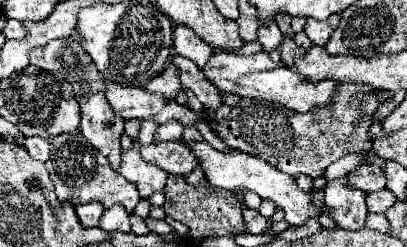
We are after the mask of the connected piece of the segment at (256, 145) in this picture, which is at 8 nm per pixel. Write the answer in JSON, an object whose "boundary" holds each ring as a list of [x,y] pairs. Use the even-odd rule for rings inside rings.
{"boundary":[[[340,82],[334,104],[338,106],[333,108],[333,112],[309,112],[309,114],[297,114],[287,108],[279,108],[277,112],[265,112],[265,100],[241,98],[239,104],[231,108],[227,118],[215,124],[217,130],[215,134],[231,148],[253,154],[269,162],[283,174],[289,176],[305,174],[311,178],[319,178],[325,174],[325,168],[331,162],[339,160],[343,154],[371,148],[371,140],[367,136],[371,118],[365,116],[365,120],[359,120],[361,114],[356,111],[357,99],[365,98],[364,95],[367,96],[371,90],[373,88],[363,84]]]}

